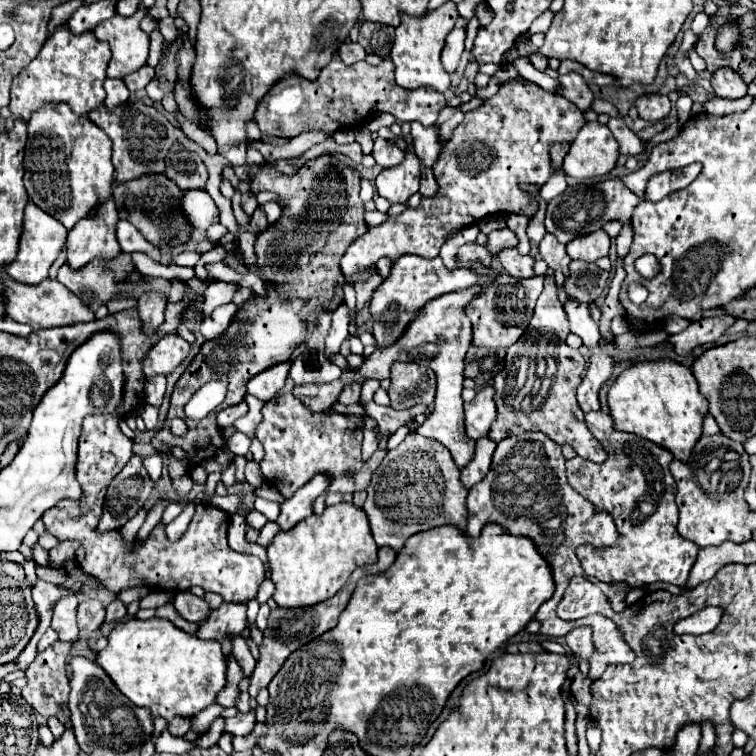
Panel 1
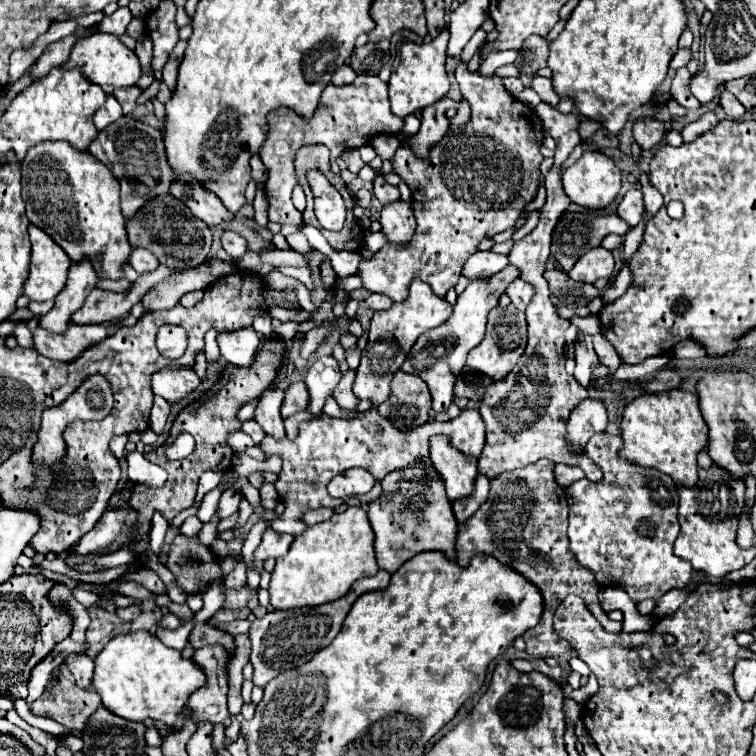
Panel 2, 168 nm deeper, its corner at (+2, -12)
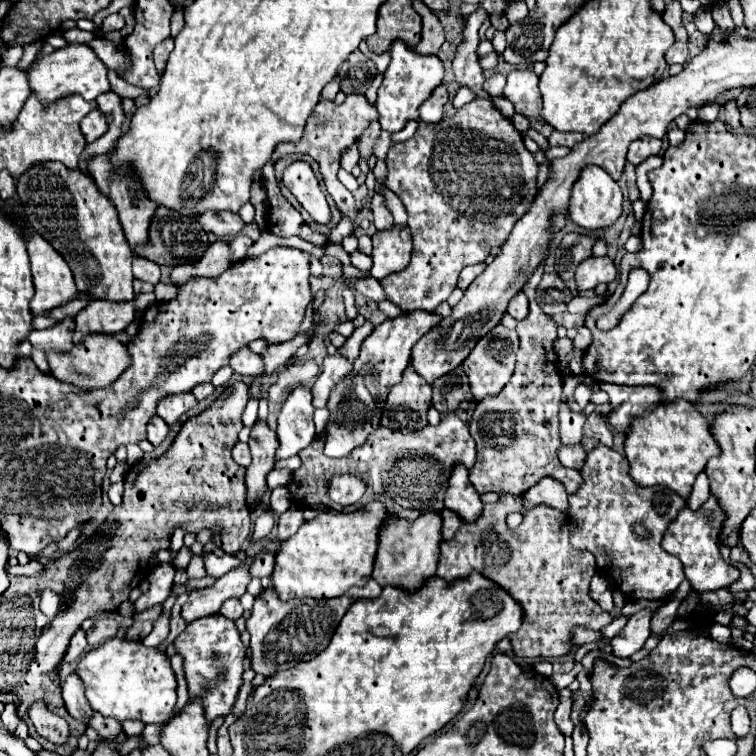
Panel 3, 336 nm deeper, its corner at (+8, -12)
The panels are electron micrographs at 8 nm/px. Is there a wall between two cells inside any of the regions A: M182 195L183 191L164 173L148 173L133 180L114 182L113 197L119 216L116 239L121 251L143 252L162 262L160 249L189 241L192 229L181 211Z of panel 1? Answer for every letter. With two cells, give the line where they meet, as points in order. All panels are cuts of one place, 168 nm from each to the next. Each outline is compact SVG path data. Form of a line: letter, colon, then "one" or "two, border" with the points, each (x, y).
A: two, border (119, 219), (126, 219), (145, 239), (159, 249)

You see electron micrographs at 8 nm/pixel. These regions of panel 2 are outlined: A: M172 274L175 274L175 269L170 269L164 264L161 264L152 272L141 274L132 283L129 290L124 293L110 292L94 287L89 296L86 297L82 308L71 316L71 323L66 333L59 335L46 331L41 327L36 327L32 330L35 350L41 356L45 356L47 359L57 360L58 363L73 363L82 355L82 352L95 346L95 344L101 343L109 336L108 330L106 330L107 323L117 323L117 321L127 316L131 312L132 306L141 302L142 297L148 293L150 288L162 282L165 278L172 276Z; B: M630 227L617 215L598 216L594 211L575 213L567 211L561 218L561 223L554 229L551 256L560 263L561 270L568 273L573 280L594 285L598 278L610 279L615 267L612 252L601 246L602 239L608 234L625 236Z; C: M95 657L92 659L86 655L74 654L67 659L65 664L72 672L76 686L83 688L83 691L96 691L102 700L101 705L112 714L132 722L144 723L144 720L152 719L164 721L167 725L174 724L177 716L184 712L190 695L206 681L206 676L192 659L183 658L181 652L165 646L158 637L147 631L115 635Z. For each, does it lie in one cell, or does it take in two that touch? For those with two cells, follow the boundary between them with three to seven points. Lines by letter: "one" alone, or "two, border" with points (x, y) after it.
A: two, border (71, 323), (88, 324), (105, 324)
B: two, border (600, 246), (586, 251), (566, 272)
C: two, border (93, 659), (92, 675), (92, 690)

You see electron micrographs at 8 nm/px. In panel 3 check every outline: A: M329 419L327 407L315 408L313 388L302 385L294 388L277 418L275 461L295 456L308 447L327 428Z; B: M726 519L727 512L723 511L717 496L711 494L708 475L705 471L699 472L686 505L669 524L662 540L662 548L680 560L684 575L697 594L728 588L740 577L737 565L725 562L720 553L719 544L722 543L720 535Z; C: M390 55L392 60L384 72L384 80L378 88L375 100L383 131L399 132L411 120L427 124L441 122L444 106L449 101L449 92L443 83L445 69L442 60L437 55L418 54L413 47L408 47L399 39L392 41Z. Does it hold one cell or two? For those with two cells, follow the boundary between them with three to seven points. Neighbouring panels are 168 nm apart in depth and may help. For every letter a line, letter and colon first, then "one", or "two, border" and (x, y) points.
A: two, border (317, 408), (313, 412), (313, 426), (316, 435)
B: two, border (710, 493), (697, 509), (686, 505)
C: two, border (442, 83), (418, 107), (419, 120)

